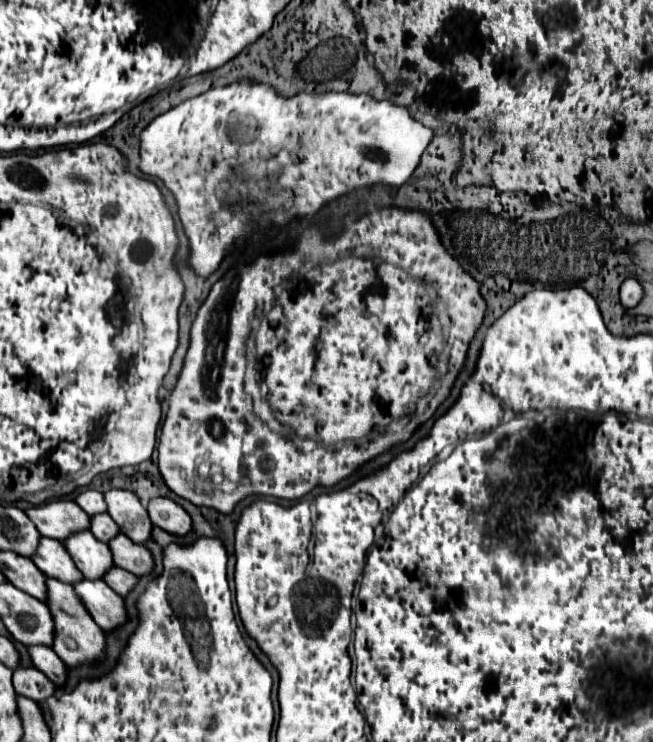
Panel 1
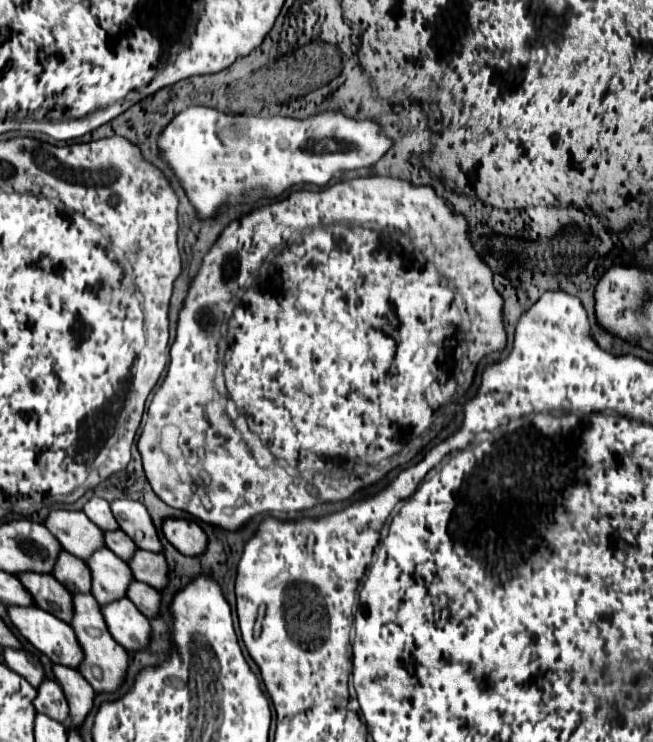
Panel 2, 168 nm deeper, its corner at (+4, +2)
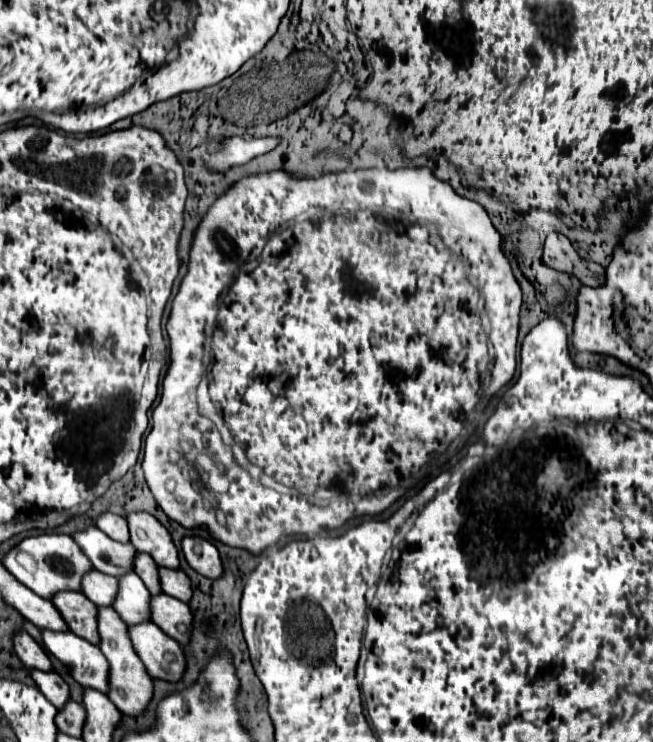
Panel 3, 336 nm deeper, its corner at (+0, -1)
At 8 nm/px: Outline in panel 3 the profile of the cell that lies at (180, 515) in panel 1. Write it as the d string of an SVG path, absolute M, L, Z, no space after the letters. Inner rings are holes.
M191 536L191 538L183 538L181 548L183 548L185 560L195 572L199 572L205 578L221 578L223 564L217 548L211 542L199 536Z

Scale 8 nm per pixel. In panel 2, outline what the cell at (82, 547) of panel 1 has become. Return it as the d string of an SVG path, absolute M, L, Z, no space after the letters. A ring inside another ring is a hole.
M101 547L85 563L91 569L91 595L101 605L125 597L125 589L133 575L123 559L113 555L107 547Z

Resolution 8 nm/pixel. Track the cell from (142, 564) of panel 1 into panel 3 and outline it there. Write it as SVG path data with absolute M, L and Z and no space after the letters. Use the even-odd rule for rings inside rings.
M159 568L159 576L161 576L161 588L165 594L181 600L181 602L189 602L193 590L189 586L189 578L183 570L169 570L169 568Z

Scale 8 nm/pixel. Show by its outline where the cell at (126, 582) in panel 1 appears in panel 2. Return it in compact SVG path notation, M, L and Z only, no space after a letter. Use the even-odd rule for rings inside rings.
M131 581L127 587L127 599L131 599L135 603L135 607L141 613L145 613L145 617L153 617L159 611L161 595L157 593L157 589L153 589L141 581Z

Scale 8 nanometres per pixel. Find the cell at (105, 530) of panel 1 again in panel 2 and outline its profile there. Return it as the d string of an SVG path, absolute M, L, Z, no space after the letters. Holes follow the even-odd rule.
M117 529L117 531L105 531L103 537L105 537L105 545L107 545L115 555L119 555L123 561L129 559L129 557L133 555L133 551L137 549L137 547L133 545L133 541L127 537L127 533L123 533L121 529Z

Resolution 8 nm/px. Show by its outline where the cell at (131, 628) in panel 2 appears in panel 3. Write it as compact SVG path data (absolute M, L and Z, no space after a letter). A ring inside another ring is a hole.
M153 622L129 626L129 636L139 658L153 678L167 682L179 682L183 678L187 668L183 648L159 626Z

